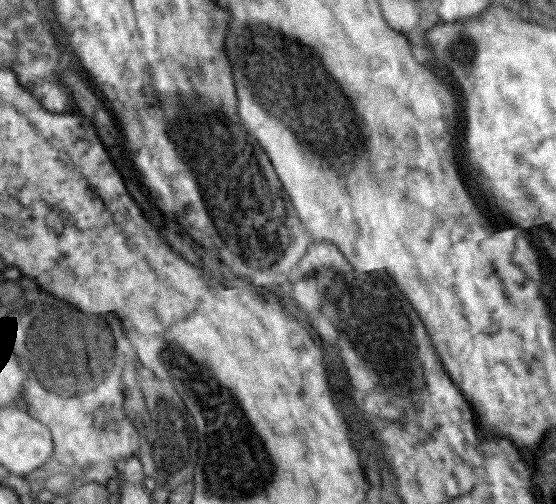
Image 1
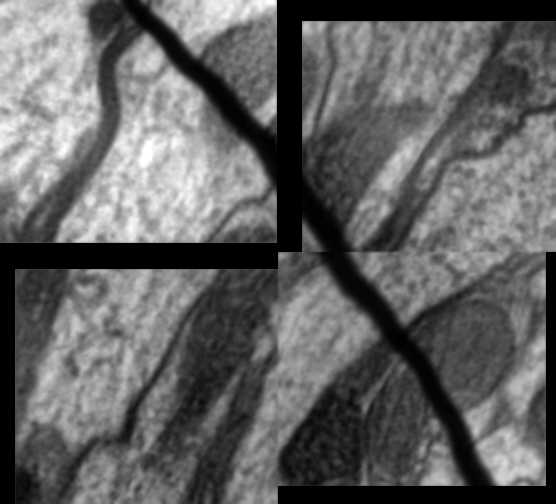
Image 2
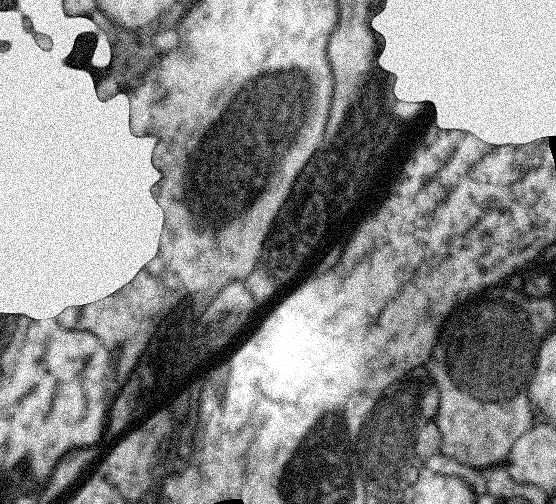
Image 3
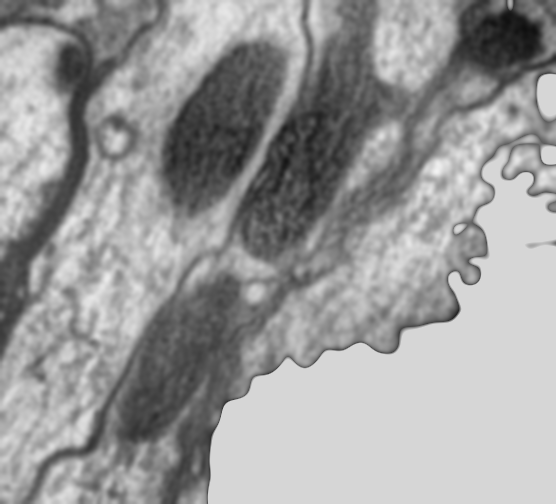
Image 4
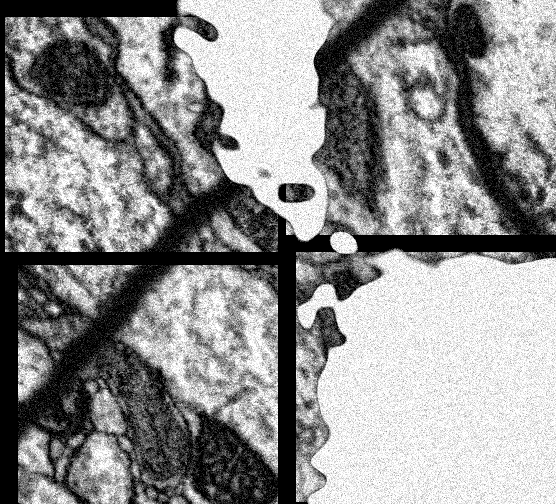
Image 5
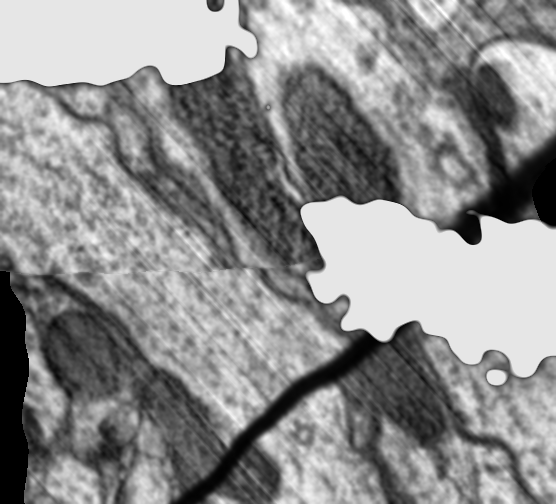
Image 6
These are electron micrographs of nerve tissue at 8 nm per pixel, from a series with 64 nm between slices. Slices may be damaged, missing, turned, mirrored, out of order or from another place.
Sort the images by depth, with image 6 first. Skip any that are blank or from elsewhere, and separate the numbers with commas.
6, 5, 4, 3, 2, 1

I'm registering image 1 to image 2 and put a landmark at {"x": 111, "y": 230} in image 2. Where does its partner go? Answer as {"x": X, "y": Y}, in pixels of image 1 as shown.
{"x": 484, "y": 263}

